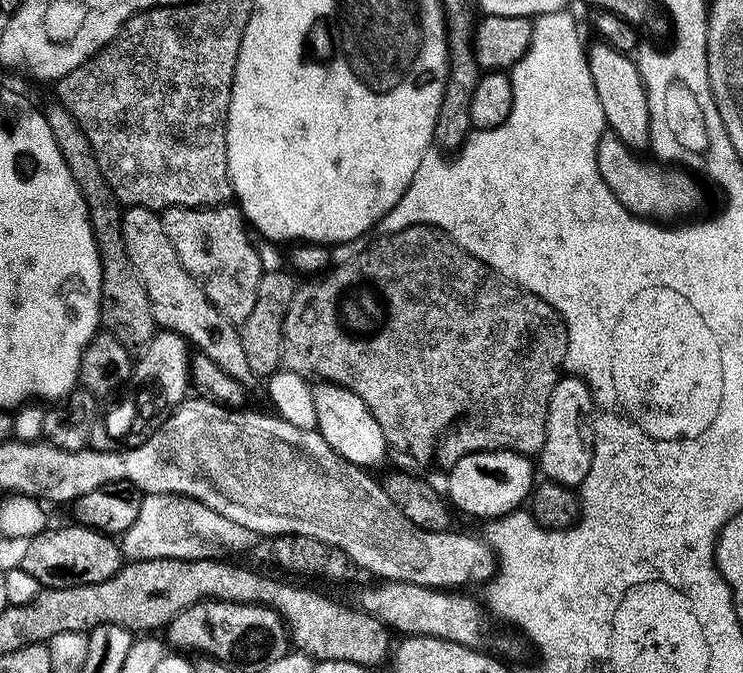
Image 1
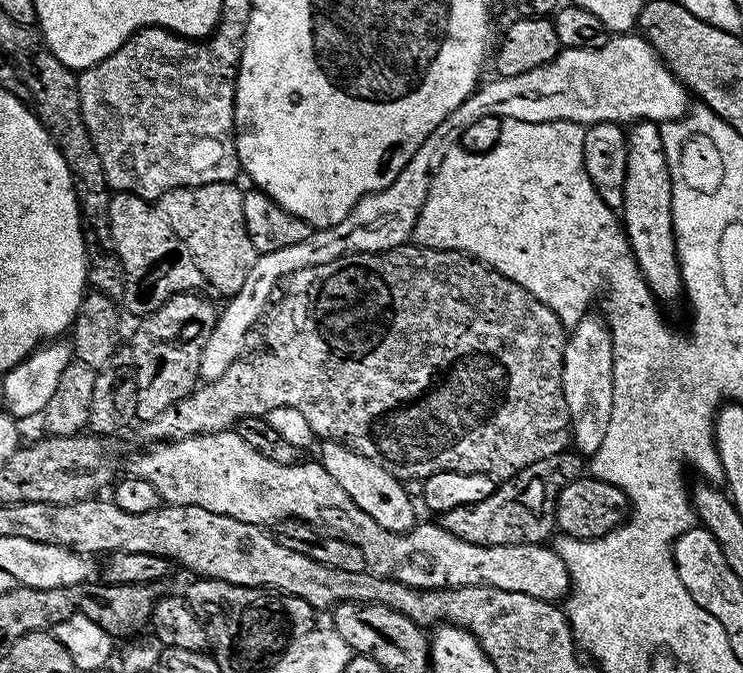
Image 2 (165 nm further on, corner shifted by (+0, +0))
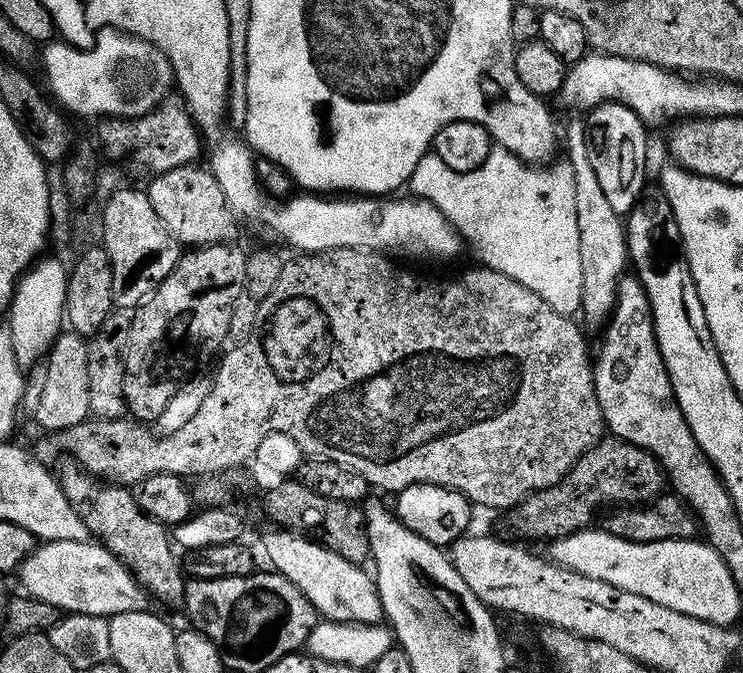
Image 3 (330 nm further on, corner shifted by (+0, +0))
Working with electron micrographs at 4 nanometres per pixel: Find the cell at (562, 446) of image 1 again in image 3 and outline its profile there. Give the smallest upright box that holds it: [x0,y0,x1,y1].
[562,120,629,325]

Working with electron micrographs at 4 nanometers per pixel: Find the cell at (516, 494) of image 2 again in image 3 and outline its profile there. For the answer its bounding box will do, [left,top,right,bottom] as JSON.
[510,438,665,542]

